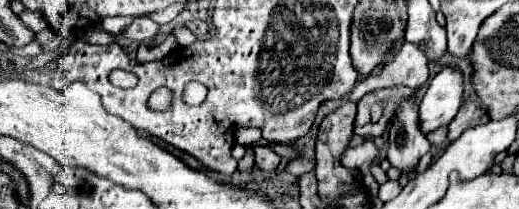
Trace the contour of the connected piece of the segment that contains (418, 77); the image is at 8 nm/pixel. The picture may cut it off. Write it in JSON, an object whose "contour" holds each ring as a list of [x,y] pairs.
{"contour":[[[403,42],[395,60],[385,64],[385,68],[379,74],[371,74],[361,84],[357,84],[353,88],[349,100],[357,102],[375,88],[391,88],[397,84],[403,84],[409,88],[419,88],[427,78],[429,78],[427,56],[423,54],[421,48],[417,48],[417,44]]]}

